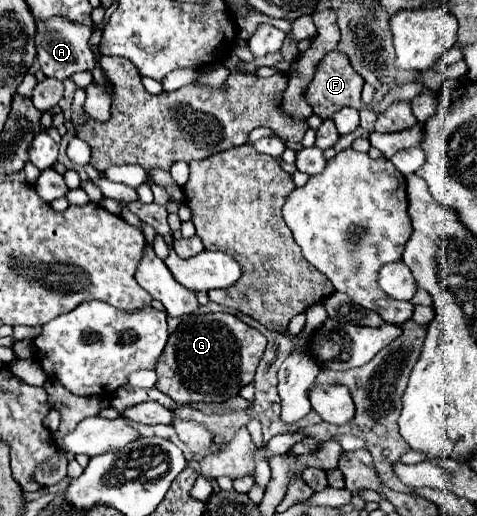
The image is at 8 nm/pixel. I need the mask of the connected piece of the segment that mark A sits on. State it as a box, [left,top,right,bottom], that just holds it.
[35,16,95,80]

